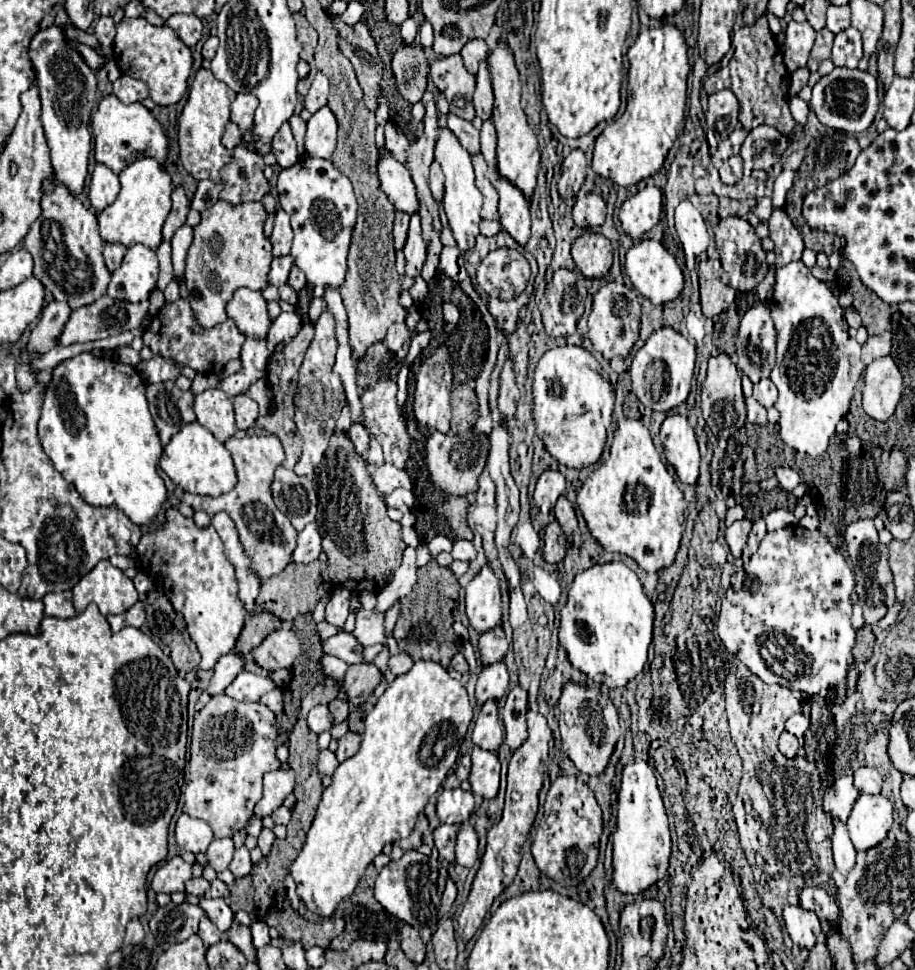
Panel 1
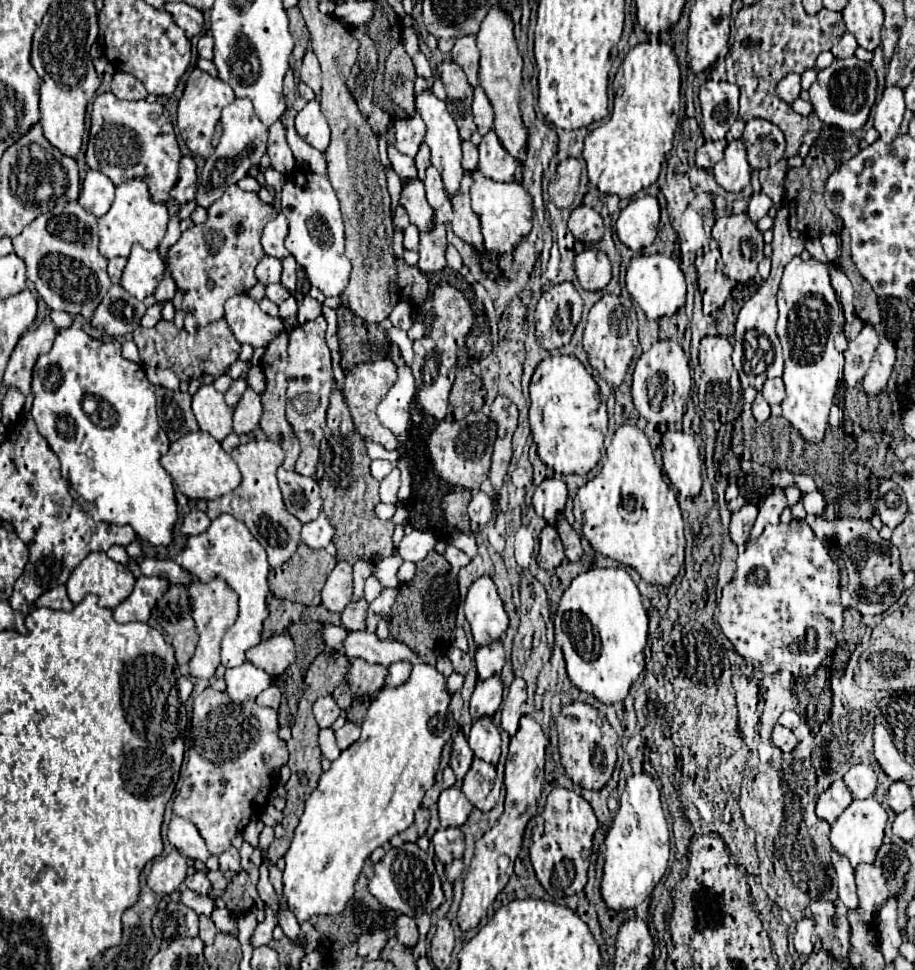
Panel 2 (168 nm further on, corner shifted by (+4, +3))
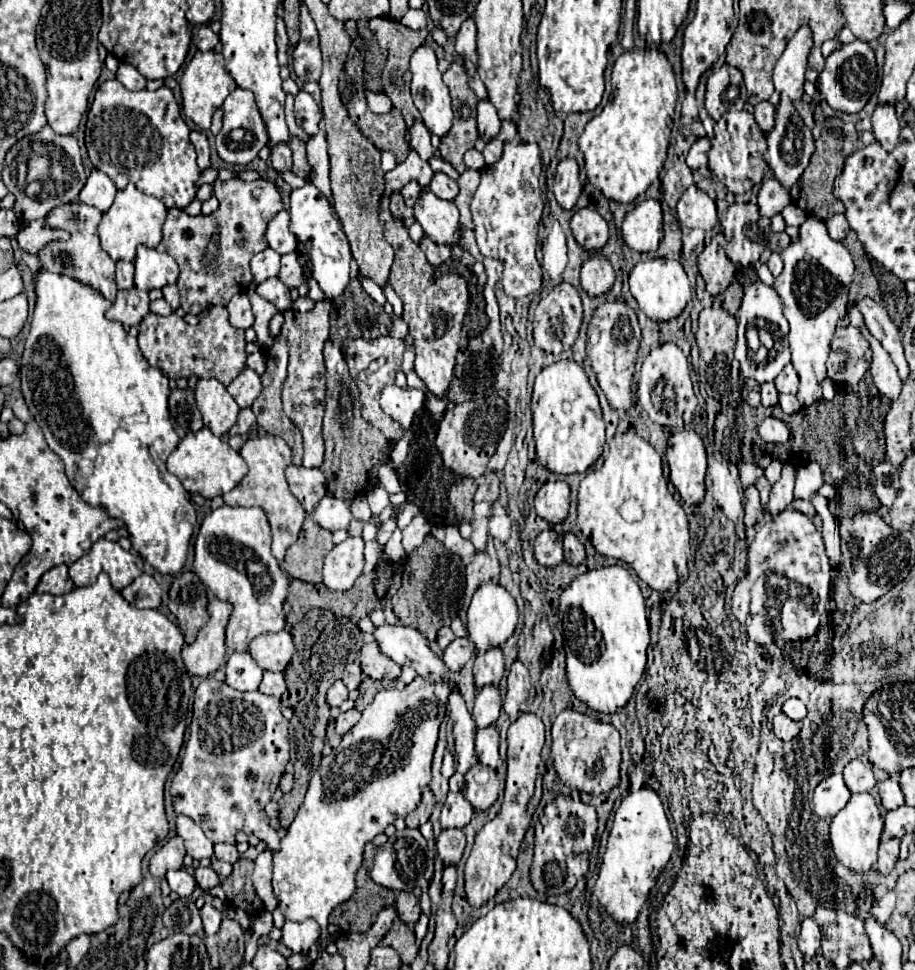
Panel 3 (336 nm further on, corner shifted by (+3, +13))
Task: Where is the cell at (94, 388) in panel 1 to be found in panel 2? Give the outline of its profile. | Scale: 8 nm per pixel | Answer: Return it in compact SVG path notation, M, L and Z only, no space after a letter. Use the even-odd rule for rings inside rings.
M77 316L71 328L59 330L59 334L57 334L57 338L53 342L51 352L45 354L45 356L41 356L37 360L37 364L33 368L33 394L35 394L35 400L33 400L31 416L33 416L35 424L37 424L39 434L47 440L49 448L53 452L57 452L57 458L61 462L61 474L63 474L65 480L69 480L69 484L71 484L71 496L83 506L83 510L87 510L95 520L103 520L103 522L111 522L111 524L119 524L119 526L121 524L129 524L137 532L137 536L141 536L143 540L147 540L153 546L167 546L171 542L173 524L177 520L177 502L175 502L175 494L173 494L173 480L165 472L165 468L159 464L159 458L169 450L169 440L167 440L167 434L157 424L155 394L153 394L155 392L155 386L149 384L149 380L145 376L145 370L139 364L133 364L133 362L129 362L129 360L125 360L121 356L121 344L119 342L103 344L103 342L87 336L81 330L81 324L83 324L83 318Z

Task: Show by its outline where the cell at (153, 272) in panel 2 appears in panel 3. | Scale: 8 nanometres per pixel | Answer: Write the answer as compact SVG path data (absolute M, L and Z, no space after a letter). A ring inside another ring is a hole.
M138 248L136 256L136 288L138 290L154 290L164 288L168 284L176 284L180 276L180 268L170 254L156 252L154 248Z

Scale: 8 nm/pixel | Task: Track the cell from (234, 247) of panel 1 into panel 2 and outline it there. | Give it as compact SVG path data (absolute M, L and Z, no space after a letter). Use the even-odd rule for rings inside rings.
M237 184L229 186L209 210L207 222L195 224L181 234L179 242L169 250L169 270L177 288L183 290L185 330L201 330L209 322L223 318L227 298L249 292L257 284L255 266L263 260L261 232L263 226L277 216L273 206L259 200L255 192L245 192Z

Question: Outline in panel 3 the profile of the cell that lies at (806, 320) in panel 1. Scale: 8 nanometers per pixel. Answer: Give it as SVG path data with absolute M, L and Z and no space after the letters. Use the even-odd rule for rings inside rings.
M808 216L798 228L798 238L780 254L784 270L774 282L774 290L782 300L784 316L790 322L790 352L792 364L800 376L798 402L810 406L822 398L820 384L826 378L828 348L836 330L836 322L844 318L848 304L848 288L854 276L854 260L842 242L828 236L826 224L820 218Z

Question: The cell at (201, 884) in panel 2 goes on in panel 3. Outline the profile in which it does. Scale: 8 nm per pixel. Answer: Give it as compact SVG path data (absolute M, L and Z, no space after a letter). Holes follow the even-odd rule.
M196 868L196 882L198 882L198 886L202 888L202 890L210 890L210 888L214 888L214 886L218 886L220 884L220 878L218 878L218 874L212 870L212 868Z

